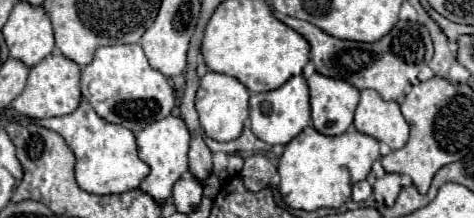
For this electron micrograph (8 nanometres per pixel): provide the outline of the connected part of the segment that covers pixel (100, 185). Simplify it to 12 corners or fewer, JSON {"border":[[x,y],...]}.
{"border":[[87,101],[37,123],[75,153],[77,185],[95,195],[137,189],[149,165],[135,135]]}

